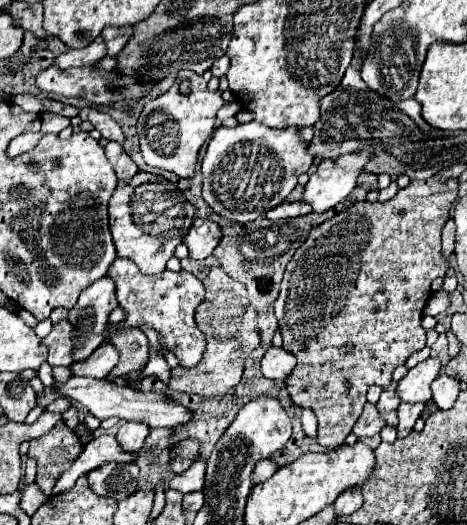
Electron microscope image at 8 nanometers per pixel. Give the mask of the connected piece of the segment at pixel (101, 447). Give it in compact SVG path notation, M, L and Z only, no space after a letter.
M100 436L94 438L92 442L88 442L82 450L82 454L76 458L76 462L60 476L60 482L56 482L54 492L66 492L68 488L72 488L72 484L82 476L92 472L94 468L98 468L104 462L136 462L140 458L140 452L126 452L120 448L116 436Z

